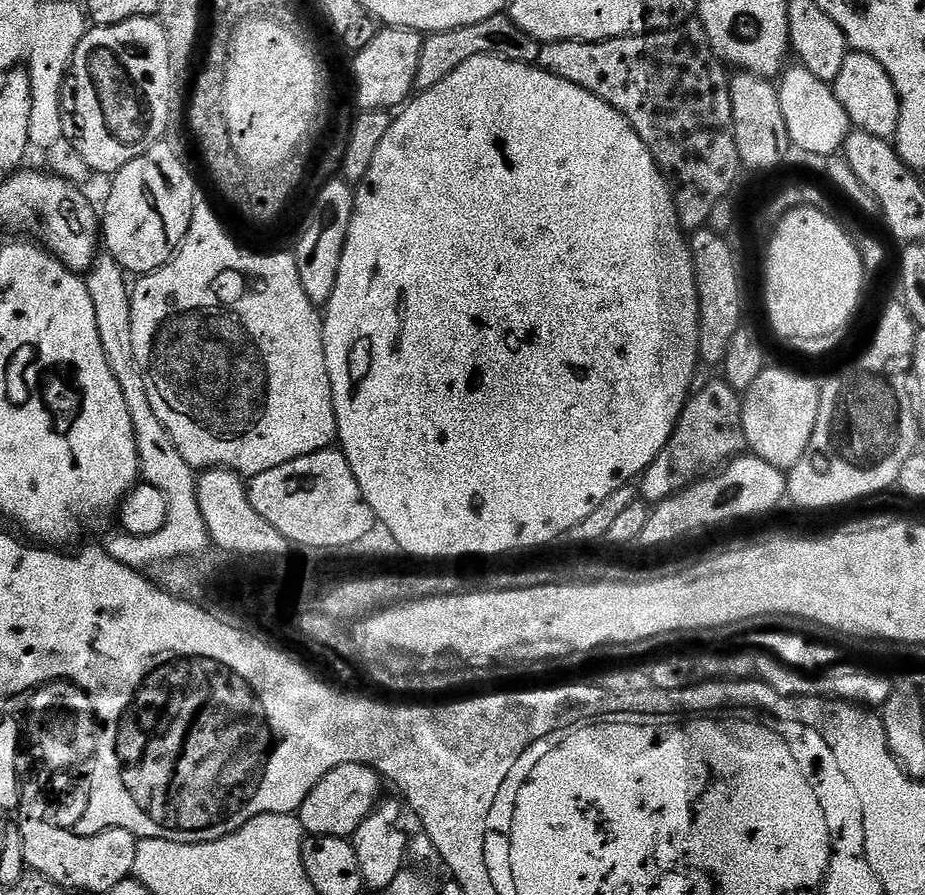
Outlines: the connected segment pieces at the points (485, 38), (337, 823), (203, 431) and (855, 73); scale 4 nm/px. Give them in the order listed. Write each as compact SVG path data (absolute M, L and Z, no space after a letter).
M501 14L486 18L486 22L474 22L474 26L462 26L445 32L434 32L424 36L422 54L418 58L416 88L420 92L430 90L449 76L462 62L475 56L497 56L503 60L513 60L519 64L535 65L540 59L540 44L534 38L522 34L518 26L512 24L511 16Z
M343 764L326 774L310 790L298 813L298 824L308 836L343 836L351 838L362 822L376 809L381 799L382 778L373 768L361 764Z
M200 198L197 199L192 211L188 233L184 235L184 241L176 249L172 259L162 265L157 272L141 275L137 280L140 281L131 289L130 310L130 334L134 346L134 358L140 367L140 376L146 382L150 406L154 406L158 422L166 426L176 447L177 456L180 456L193 470L226 468L241 477L251 478L266 470L274 470L274 466L282 466L299 456L314 454L329 447L337 439L330 374L326 370L322 312L317 305L310 302L310 298L304 296L302 282L294 282L294 270L289 263L276 261L270 264L246 258L243 247L235 239L231 240L228 237L228 232L224 229L223 222L216 217L215 210L204 201L204 198Z
M855 50L849 51L846 62L842 62L842 71L839 72L838 78L833 80L832 92L842 102L842 110L846 110L848 123L853 129L874 134L874 138L882 138L891 141L896 134L898 118L900 117L900 99L894 90L894 82L886 70L882 70L882 62L877 62L875 58L870 58L870 54L862 54Z

